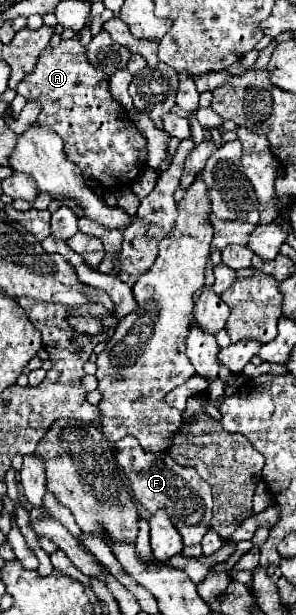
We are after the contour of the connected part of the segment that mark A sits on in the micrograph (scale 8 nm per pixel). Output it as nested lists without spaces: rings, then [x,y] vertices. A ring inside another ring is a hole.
[[[71,38],[71,40],[63,40],[57,48],[45,48],[45,52],[41,52],[41,56],[37,60],[35,70],[29,76],[25,76],[25,80],[21,80],[21,84],[17,86],[17,94],[25,96],[27,102],[41,104],[41,112],[39,112],[35,124],[39,128],[57,132],[65,142],[67,156],[75,164],[79,164],[79,168],[83,170],[83,176],[101,182],[103,188],[107,188],[107,190],[125,188],[147,166],[147,138],[129,120],[127,110],[111,98],[109,76],[105,72],[101,72],[99,68],[93,68],[87,62],[79,40]]]

